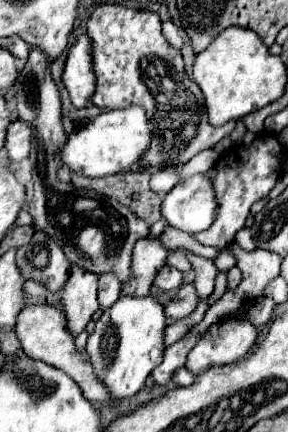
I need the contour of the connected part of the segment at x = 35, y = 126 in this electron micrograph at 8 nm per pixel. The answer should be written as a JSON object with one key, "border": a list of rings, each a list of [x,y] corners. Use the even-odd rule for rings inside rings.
{"border":[[[33,49],[29,53],[29,61],[25,63],[19,79],[17,79],[17,117],[21,121],[27,121],[27,125],[33,129],[33,145],[31,145],[31,163],[33,163],[33,181],[35,181],[35,195],[29,203],[29,213],[33,217],[33,225],[35,229],[39,231],[45,231],[51,239],[55,239],[55,243],[63,249],[65,257],[69,259],[71,265],[77,265],[85,271],[93,271],[95,275],[103,275],[103,273],[115,273],[117,279],[121,281],[127,281],[131,277],[131,253],[133,253],[133,247],[139,239],[143,239],[147,233],[149,233],[149,225],[145,221],[141,221],[137,215],[133,215],[133,211],[129,211],[129,207],[125,207],[123,203],[119,203],[117,199],[105,199],[101,195],[95,195],[93,191],[85,191],[85,189],[77,189],[77,187],[69,187],[67,183],[61,183],[57,179],[57,169],[61,167],[61,159],[59,159],[59,143],[63,143],[67,139],[67,133],[61,125],[61,95],[59,95],[59,89],[51,77],[51,71],[49,71],[49,61],[47,57]],[[79,197],[91,197],[95,199],[97,197],[97,219],[95,219],[95,213],[91,211],[85,211],[83,215],[85,217],[75,217],[73,215],[73,207],[75,203],[79,201]]]}

